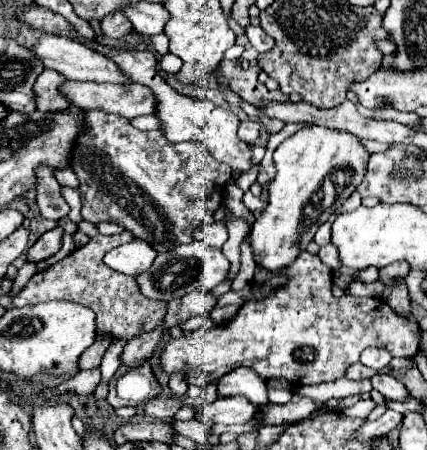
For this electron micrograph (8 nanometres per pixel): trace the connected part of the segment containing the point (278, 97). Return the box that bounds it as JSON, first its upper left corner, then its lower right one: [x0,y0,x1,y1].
[218,60,288,110]

